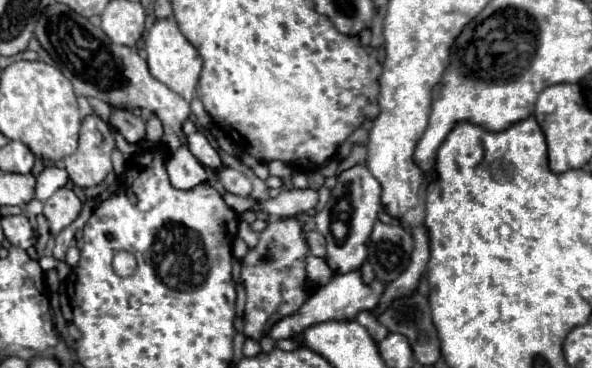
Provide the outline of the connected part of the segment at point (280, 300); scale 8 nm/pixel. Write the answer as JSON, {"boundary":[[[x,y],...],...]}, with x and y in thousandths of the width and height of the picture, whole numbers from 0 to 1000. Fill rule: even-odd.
{"boundary":[[[468,592],[451,609],[451,620],[438,636],[438,658],[431,674],[417,685],[407,712],[407,755],[414,761],[417,788],[417,832],[414,832],[414,913],[427,924],[441,924],[478,832],[478,859],[495,853],[519,815],[515,793],[515,696],[519,663],[512,652],[512,609],[498,592]]]}

